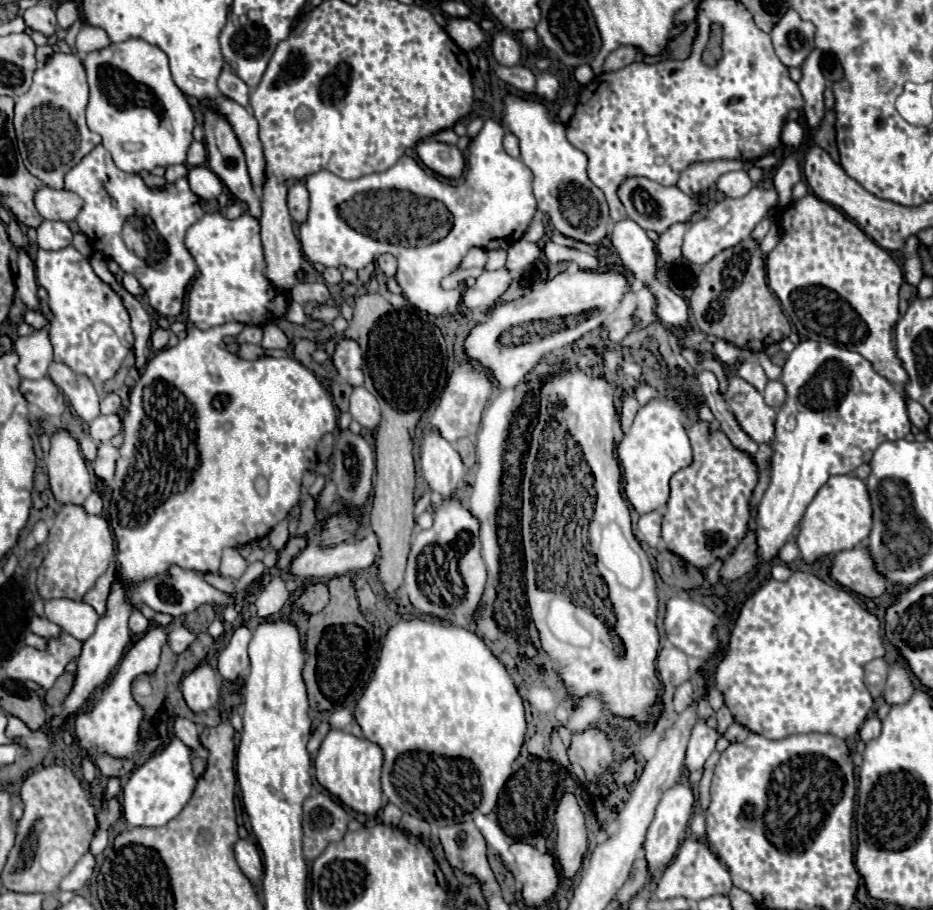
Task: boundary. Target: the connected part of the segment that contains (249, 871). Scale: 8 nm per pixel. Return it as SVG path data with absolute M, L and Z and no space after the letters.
M240 839L236 843L234 851L236 851L236 861L238 861L240 871L250 879L250 883L254 887L258 887L262 881L262 873L264 873L264 865L262 865L262 857L260 857L258 847L252 841Z

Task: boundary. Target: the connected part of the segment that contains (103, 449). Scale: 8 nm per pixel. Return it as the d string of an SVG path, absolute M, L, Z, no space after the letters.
M100 443L98 445L98 457L94 461L94 473L98 479L102 479L106 485L112 481L114 471L116 471L116 459L118 459L118 449L112 447L110 443Z

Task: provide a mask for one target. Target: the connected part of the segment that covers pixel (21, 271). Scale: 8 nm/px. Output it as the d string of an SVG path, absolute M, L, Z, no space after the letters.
M18 251L18 277L16 277L16 297L26 305L26 309L40 311L40 299L36 295L36 275L34 263L26 255L26 251Z

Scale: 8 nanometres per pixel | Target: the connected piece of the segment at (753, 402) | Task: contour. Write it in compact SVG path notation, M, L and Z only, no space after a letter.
M738 375L732 376L724 401L736 415L742 429L756 443L770 443L774 439L776 409L766 405L762 393L758 393L748 381Z

